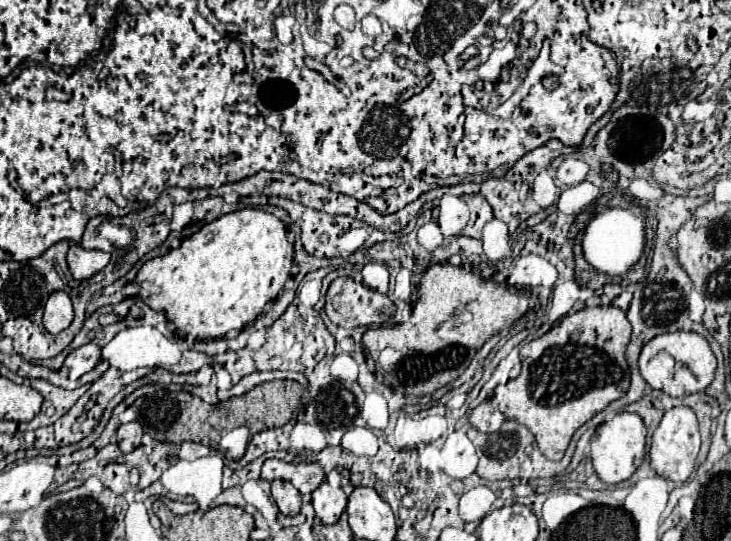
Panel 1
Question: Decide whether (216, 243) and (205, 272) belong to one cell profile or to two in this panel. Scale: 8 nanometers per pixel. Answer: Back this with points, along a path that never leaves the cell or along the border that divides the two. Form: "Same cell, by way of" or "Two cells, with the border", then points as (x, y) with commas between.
Same cell, by way of (211, 258)

